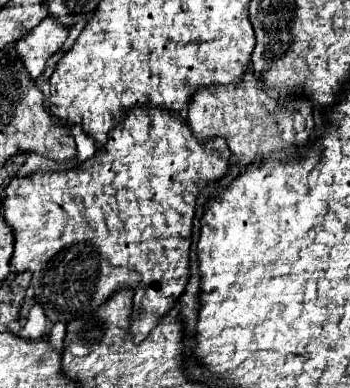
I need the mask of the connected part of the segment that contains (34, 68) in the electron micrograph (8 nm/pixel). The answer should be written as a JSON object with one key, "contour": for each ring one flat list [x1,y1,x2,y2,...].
{"contour":[[46,17,40,25,36,25,26,37,22,37,16,43,16,51,20,55,20,61,32,81,36,81,40,77,40,73,46,67,46,61,56,51,60,51,66,37,68,37,66,27,56,27,52,23,52,19]]}

